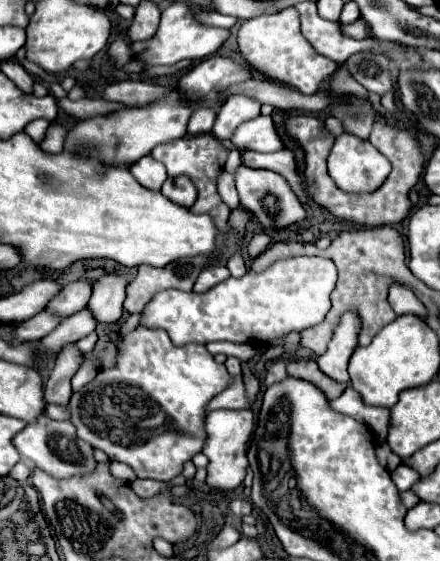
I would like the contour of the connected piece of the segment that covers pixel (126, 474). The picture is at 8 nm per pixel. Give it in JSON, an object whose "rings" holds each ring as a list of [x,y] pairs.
{"rings":[[[117,461],[111,463],[111,475],[113,475],[115,479],[125,481],[125,483],[131,483],[131,481],[137,479],[137,475],[133,473],[133,469],[131,469],[129,465],[123,465],[123,463],[117,463]]]}

